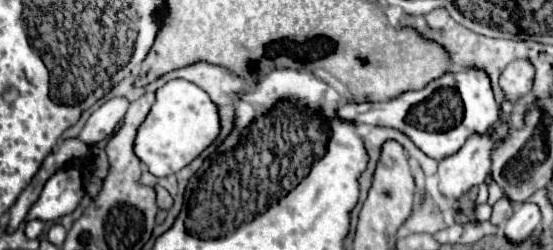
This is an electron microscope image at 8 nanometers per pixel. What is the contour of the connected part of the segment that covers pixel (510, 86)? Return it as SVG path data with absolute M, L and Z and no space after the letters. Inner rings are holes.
M519 59L519 61L513 61L513 63L503 71L499 83L501 83L501 87L503 87L505 95L507 95L507 103L503 105L505 115L507 115L509 109L511 109L511 101L531 89L533 73L535 73L533 65L531 65L529 61L521 61L521 59Z

